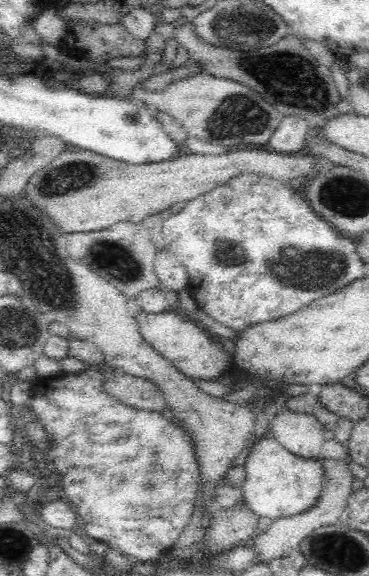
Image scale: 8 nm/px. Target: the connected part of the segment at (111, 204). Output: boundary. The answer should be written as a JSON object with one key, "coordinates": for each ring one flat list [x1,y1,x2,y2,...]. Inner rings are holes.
{"coordinates":[[243,147,227,148,220,154,168,158,142,166,130,166,128,162,114,160,82,149,66,148,42,167,28,181,22,196,44,210,58,230,64,234,104,230,116,222,128,220,138,224,147,216,158,214,176,203,194,200,206,190,227,183,239,174,259,174,287,183,293,178,304,180,332,166,320,156,300,153,269,152,262,149],[78,150,78,152,68,152],[108,168,112,174,108,174]]}

